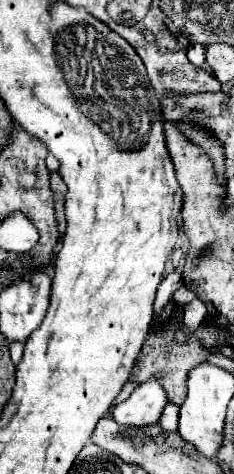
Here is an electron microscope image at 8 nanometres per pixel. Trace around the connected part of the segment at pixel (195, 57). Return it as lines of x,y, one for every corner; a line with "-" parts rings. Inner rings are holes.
191,44
187,51
189,61
197,67
205,62
205,48
200,44

